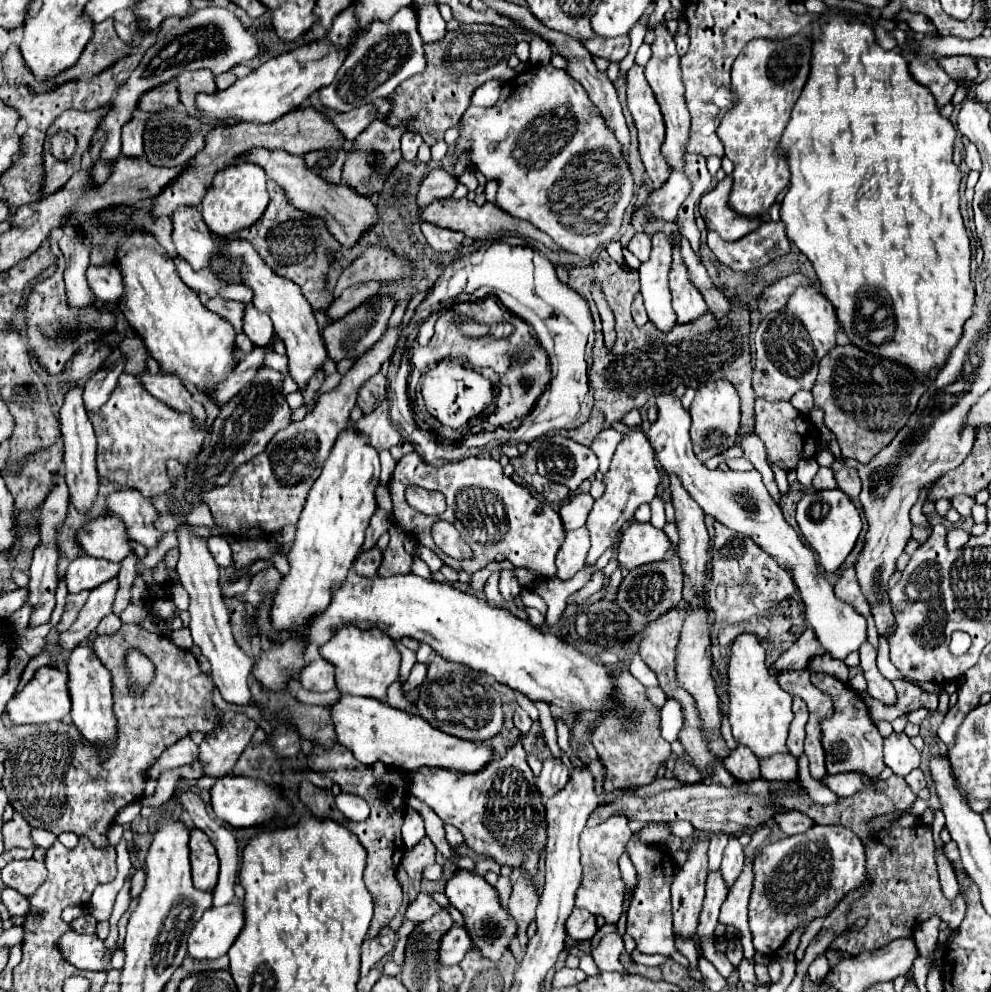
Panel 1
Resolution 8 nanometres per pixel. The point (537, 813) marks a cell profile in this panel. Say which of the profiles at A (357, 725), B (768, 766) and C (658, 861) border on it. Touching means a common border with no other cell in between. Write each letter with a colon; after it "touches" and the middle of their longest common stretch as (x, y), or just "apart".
A: touches (470, 773)
B: apart
C: apart

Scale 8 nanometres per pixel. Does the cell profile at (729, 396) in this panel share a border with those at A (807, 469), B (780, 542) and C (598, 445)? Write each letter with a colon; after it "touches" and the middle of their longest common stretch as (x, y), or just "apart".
A: apart
B: touches (691, 440)
C: apart

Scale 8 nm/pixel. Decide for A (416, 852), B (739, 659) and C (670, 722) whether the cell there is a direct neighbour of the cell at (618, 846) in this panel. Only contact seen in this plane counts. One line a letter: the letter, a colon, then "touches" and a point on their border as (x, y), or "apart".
A: apart
B: apart
C: apart

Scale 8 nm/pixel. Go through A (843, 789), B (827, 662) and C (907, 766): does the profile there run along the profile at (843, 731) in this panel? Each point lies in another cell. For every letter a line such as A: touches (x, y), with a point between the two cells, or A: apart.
A: touches (843, 772)
B: touches (829, 674)
C: touches (883, 753)

